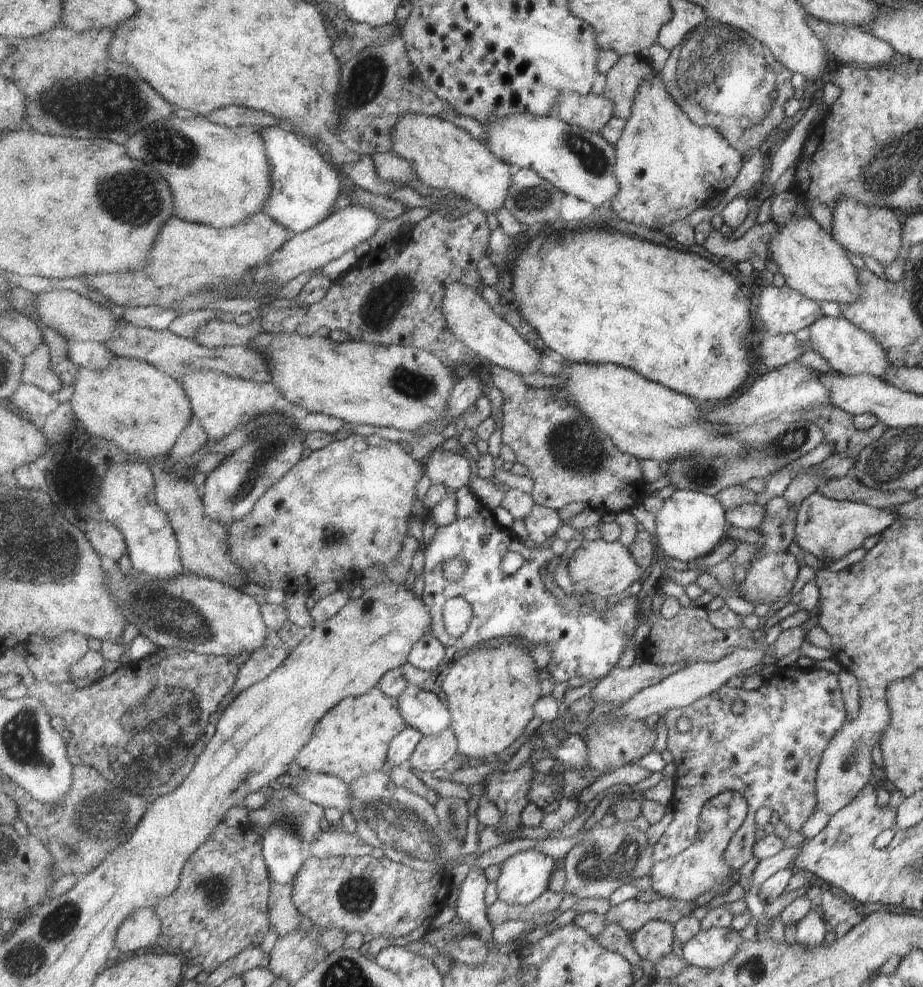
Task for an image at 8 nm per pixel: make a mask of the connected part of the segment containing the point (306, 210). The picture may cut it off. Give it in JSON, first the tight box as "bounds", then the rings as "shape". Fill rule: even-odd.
{"bounds":[257,126,344,234],"shape":[[[281,126],[257,129],[257,132],[266,141],[267,156],[273,168],[273,191],[261,213],[270,216],[294,234],[321,224],[331,215],[331,205],[335,204],[343,188],[344,176],[339,167],[323,158],[317,148],[305,144],[305,140],[301,140],[297,133],[289,132]]]}

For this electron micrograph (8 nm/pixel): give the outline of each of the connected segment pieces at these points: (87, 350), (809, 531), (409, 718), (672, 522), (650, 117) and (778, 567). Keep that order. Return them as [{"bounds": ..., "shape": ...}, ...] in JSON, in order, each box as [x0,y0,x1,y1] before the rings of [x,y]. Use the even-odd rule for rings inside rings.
[{"bounds":[66,341,119,371],"shape":[[[70,341],[67,343],[66,355],[79,367],[98,371],[107,368],[115,357],[119,357],[105,343],[95,341]]]},{"bounds":[793,488,899,564],"shape":[[[817,488],[798,505],[793,542],[805,552],[822,560],[824,564],[830,564],[841,560],[851,550],[859,548],[865,538],[869,538],[873,534],[880,534],[895,519],[899,518],[891,510],[879,510],[849,501],[836,501],[827,498]]]},{"bounds":[398,683,452,737],"shape":[[[409,683],[407,688],[398,696],[398,699],[399,710],[407,724],[421,731],[425,737],[439,734],[451,726],[452,714],[448,709],[448,703],[441,702],[436,694],[423,690],[418,684]]]},{"bounds":[655,489,727,566],"shape":[[[681,489],[675,490],[664,500],[664,505],[655,515],[655,524],[657,549],[667,557],[689,566],[703,555],[709,554],[723,540],[727,530],[724,508],[717,497]]]},{"bounds":[611,70,743,230],"shape":[[[662,70],[655,72],[651,78],[647,77],[646,81],[642,82],[642,87],[637,89],[632,106],[631,118],[628,118],[626,121],[625,130],[623,131],[619,142],[615,145],[617,160],[614,164],[614,175],[618,178],[618,183],[621,187],[619,187],[618,190],[619,194],[614,198],[613,202],[611,202],[613,210],[621,219],[627,222],[632,222],[635,225],[640,224],[649,229],[657,230],[661,230],[663,226],[670,225],[672,222],[689,219],[689,214],[691,214],[693,210],[697,210],[697,208],[701,208],[708,204],[713,196],[719,193],[723,194],[727,187],[733,184],[735,177],[739,174],[743,159],[743,156],[733,148],[733,146],[731,146],[731,144],[729,144],[717,130],[712,129],[711,127],[700,127],[690,119],[690,116],[679,106],[679,104],[677,104],[674,97],[670,95],[661,72]]]},{"bounds":[737,553,800,610],"shape":[[[771,553],[759,557],[752,565],[746,570],[746,577],[742,584],[737,585],[747,602],[751,602],[753,606],[757,604],[765,604],[771,610],[782,604],[789,598],[788,593],[790,588],[795,582],[797,571],[800,566],[798,559],[793,555],[785,553]]]}]

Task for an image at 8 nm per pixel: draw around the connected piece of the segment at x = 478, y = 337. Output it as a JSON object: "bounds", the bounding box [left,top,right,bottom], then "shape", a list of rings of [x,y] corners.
{"bounds":[442,283,541,376],"shape":[[[455,283],[446,292],[442,309],[447,324],[455,336],[458,336],[473,352],[487,358],[492,365],[508,368],[521,376],[538,372],[541,352],[527,342],[518,329],[513,328],[507,320],[493,312],[493,307],[483,300],[479,291],[466,284]]]}

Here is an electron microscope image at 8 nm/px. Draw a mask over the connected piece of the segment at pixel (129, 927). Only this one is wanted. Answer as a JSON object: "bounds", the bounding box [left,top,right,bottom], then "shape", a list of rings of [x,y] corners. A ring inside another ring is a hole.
{"bounds":[116,909,162,952],"shape":[[[139,909],[118,928],[116,948],[120,952],[137,952],[158,944],[162,922],[154,909]]]}

